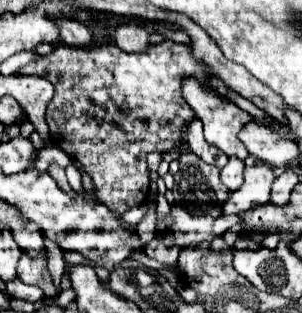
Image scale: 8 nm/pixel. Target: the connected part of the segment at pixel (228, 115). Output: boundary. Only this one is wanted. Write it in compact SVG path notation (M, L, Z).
M186 78L182 82L182 96L188 102L188 106L192 108L194 116L204 124L204 138L208 144L214 144L216 148L220 148L226 156L238 156L238 158L246 158L248 150L244 148L244 144L238 138L238 132L250 122L250 114L240 110L236 104L232 104L230 100L218 96L214 90L204 88L196 78Z

